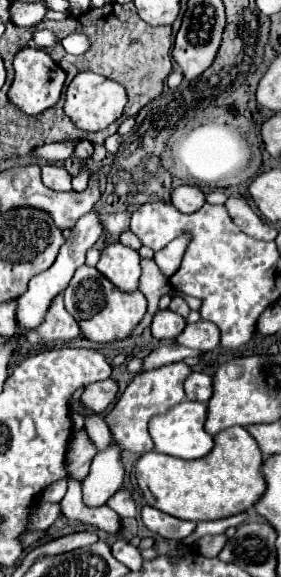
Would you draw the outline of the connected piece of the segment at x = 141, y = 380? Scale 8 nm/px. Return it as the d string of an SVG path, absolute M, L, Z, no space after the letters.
M182 361L182 363L170 363L152 371L144 371L138 373L130 385L126 387L126 391L116 399L116 405L112 407L112 417L108 419L106 415L106 425L112 431L112 439L114 443L120 447L120 451L130 451L130 453L148 453L154 449L152 437L148 433L148 421L154 415L166 413L168 409L172 409L174 405L182 403L186 399L184 395L184 381L186 377L192 373L192 369Z

